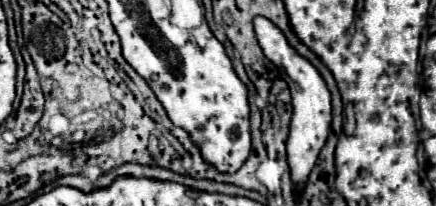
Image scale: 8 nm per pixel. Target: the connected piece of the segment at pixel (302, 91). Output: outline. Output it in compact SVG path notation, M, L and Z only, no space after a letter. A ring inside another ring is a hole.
M262 16L254 18L254 32L256 32L258 44L262 46L262 52L266 54L266 58L270 58L270 62L274 62L274 66L278 66L280 74L286 76L288 84L292 86L292 90L290 90L292 120L290 120L286 150L288 150L288 166L292 172L292 180L294 180L296 188L300 190L304 186L310 170L314 168L316 158L318 158L322 146L326 144L326 138L330 132L330 122L332 122L330 92L328 92L322 76L318 74L318 70L288 46L284 34L268 18L262 18Z

